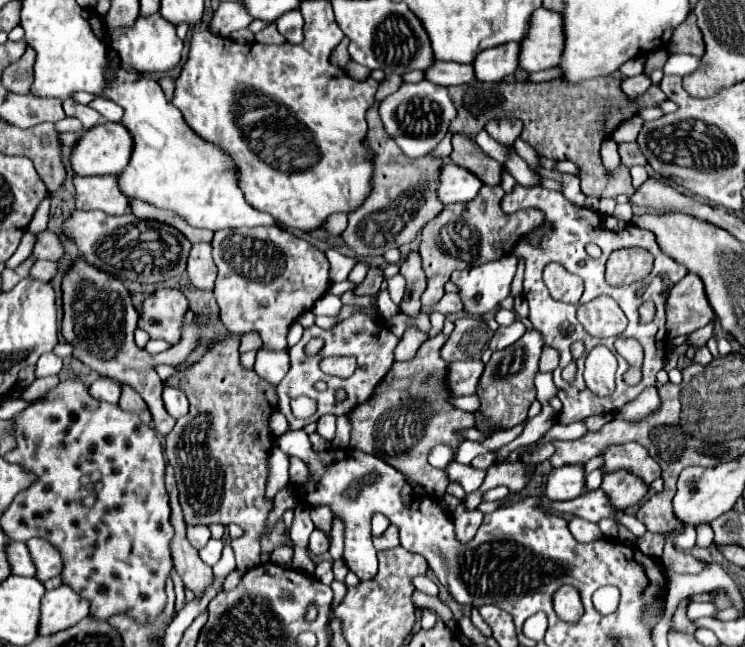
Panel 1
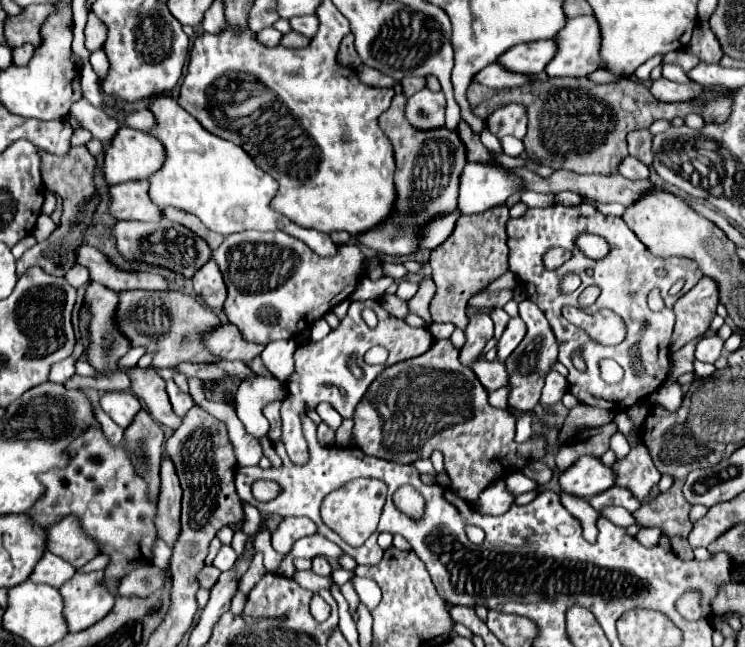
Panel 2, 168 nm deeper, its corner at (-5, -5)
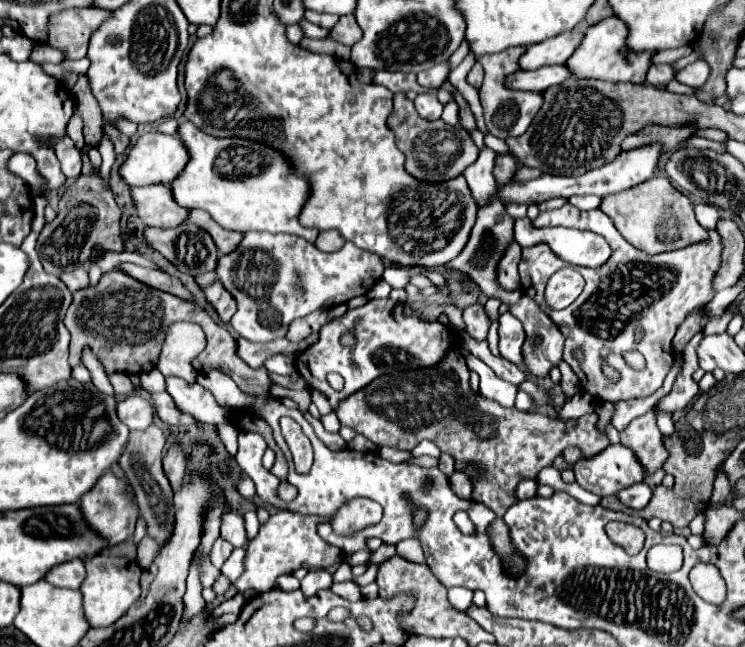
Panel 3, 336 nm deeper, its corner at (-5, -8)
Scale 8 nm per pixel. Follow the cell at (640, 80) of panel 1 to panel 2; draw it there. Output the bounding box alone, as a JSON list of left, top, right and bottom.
[650,77,694,101]

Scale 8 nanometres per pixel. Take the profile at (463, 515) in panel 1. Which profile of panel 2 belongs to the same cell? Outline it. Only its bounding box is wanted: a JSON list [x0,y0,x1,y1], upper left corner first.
[474,479,514,515]

